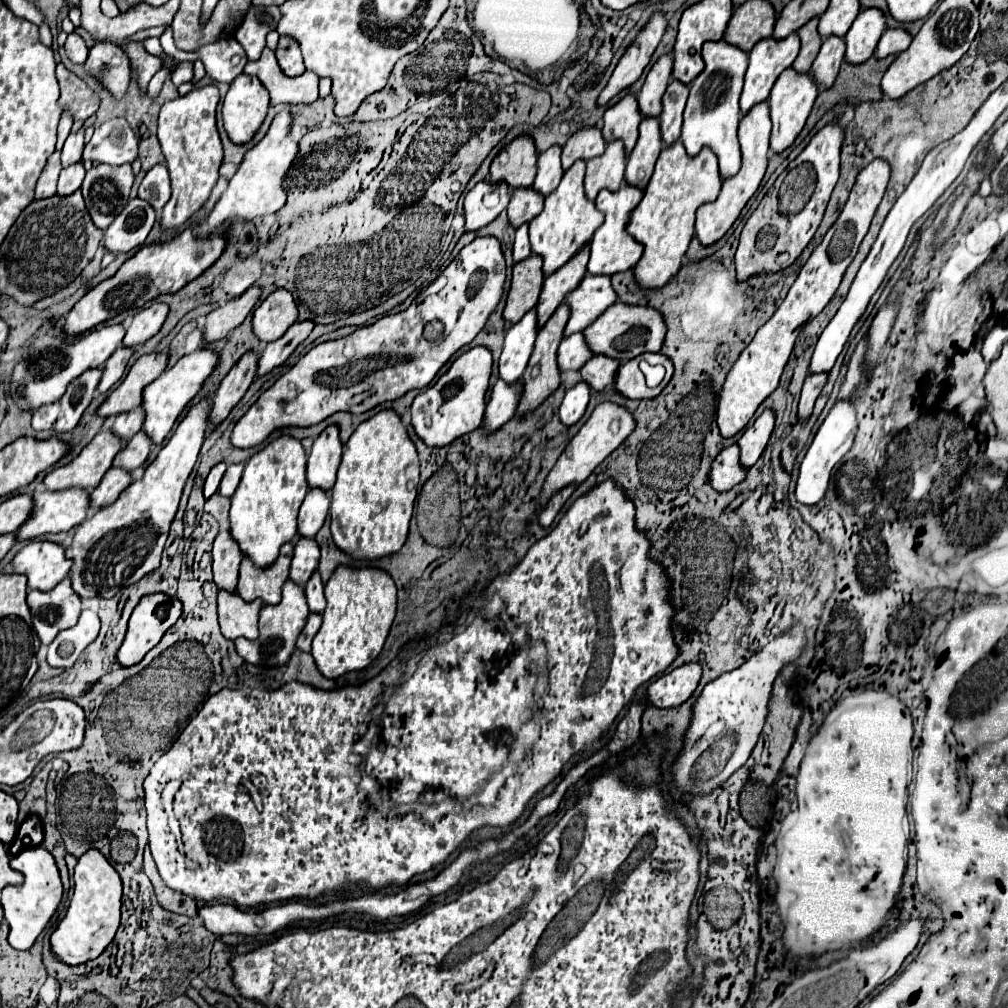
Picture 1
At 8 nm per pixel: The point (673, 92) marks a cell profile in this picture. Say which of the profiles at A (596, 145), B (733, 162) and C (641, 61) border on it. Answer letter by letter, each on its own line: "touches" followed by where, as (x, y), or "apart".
A: apart
B: touches (682, 112)
C: apart

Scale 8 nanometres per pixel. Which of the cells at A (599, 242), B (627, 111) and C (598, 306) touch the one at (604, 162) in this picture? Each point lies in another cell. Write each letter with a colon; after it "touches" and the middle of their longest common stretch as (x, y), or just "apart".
A: touches (609, 190)
B: touches (622, 143)
C: apart

